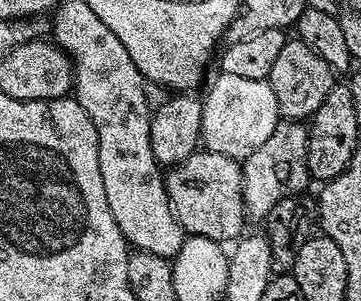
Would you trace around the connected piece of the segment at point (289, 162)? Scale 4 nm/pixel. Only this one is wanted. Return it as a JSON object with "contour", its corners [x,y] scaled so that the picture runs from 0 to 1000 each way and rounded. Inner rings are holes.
{"contour":[[[781,395],[762,415],[762,442],[695,508],[668,542],[670,654],[679,671],[679,708],[693,731],[742,728],[751,694],[784,668],[784,654],[837,645],[861,608],[850,561],[850,482],[856,478],[856,425],[842,405],[817,395]]]}

